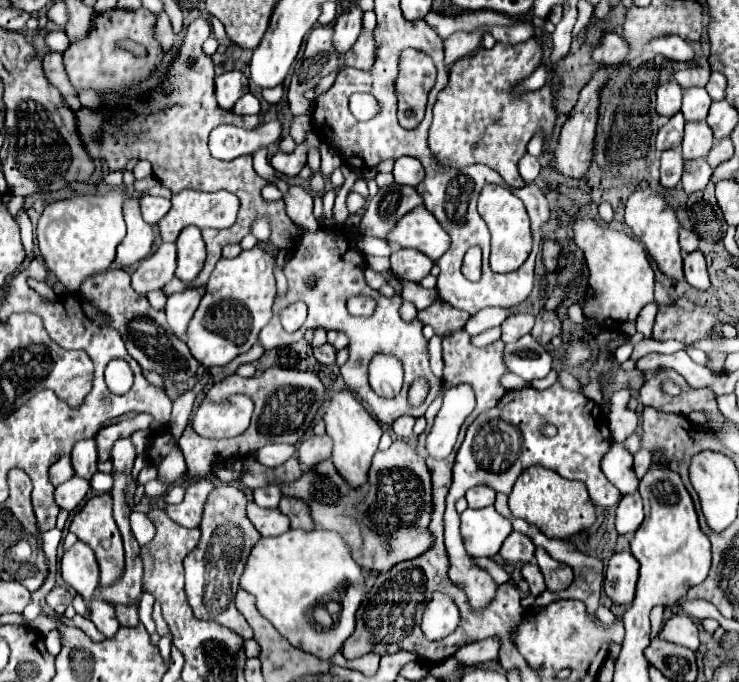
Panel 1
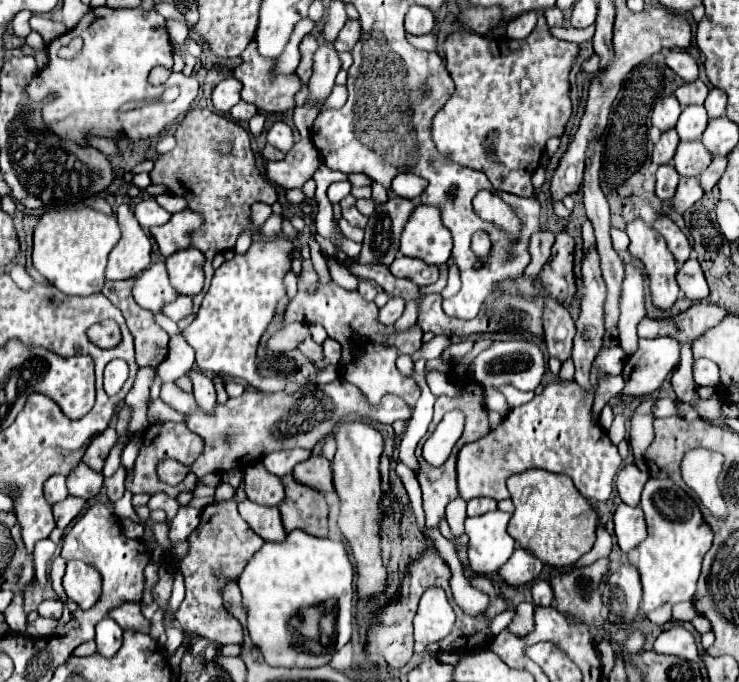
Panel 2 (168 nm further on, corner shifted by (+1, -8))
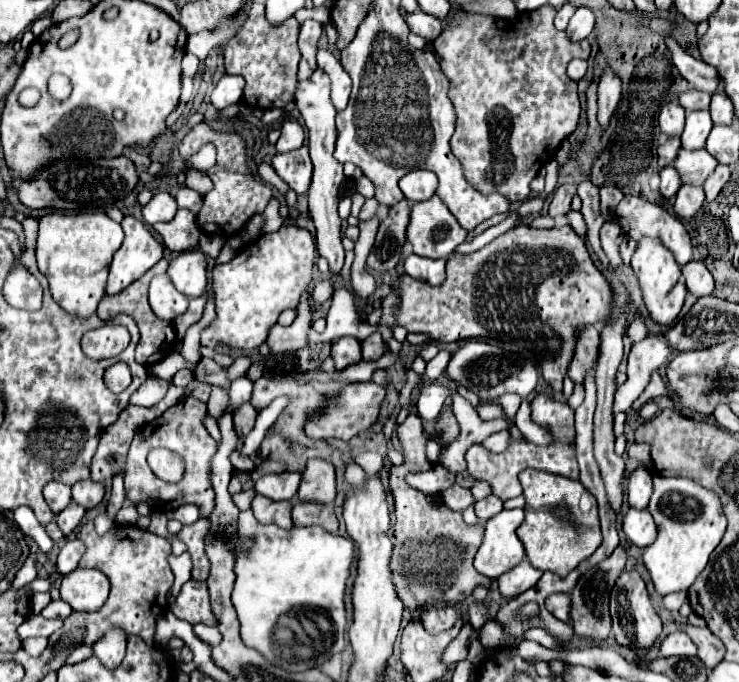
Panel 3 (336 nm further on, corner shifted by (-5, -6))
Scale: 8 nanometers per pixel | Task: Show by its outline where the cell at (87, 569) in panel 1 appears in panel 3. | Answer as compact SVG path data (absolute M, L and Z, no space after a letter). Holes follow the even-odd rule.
M76 568L74 572L62 578L60 596L66 600L74 610L94 612L98 610L110 592L108 578L94 568Z

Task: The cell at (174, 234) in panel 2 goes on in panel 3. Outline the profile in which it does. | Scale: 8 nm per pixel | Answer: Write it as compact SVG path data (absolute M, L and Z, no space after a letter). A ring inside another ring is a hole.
M178 210L172 222L154 224L154 230L162 236L166 248L172 252L186 252L198 248L200 228L190 210Z

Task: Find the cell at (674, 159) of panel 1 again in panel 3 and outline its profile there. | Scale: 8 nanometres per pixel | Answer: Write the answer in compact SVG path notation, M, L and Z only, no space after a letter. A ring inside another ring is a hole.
M666 166L660 170L660 178L662 178L662 184L660 184L660 194L664 198L670 198L678 192L678 188L682 186L682 180L680 180L680 174L676 172L674 166Z

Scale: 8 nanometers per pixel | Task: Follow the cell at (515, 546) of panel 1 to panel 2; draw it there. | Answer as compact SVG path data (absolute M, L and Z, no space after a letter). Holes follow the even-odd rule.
M520 546L514 550L510 560L498 570L498 574L508 586L524 586L536 580L540 572L542 572L542 562L534 558L530 552L522 550Z

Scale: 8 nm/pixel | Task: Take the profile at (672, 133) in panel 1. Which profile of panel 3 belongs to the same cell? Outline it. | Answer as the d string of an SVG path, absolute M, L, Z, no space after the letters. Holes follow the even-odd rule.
M670 136L662 146L658 146L658 166L670 166L676 160L676 154L680 150L680 138L678 136Z

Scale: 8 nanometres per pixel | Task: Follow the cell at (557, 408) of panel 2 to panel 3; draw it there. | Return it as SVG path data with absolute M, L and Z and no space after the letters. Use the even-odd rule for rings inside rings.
M538 394L530 402L530 408L532 408L532 422L542 426L546 432L550 432L550 436L552 436L550 446L536 446L528 440L510 438L508 450L504 450L500 454L486 450L482 444L474 444L466 452L466 464L468 464L470 476L474 480L488 482L492 488L492 494L502 500L510 500L510 498L522 494L518 474L524 468L538 468L538 470L546 470L552 474L560 474L560 476L578 480L578 462L576 462L576 448L574 448L574 410L566 402L548 398L546 394Z

